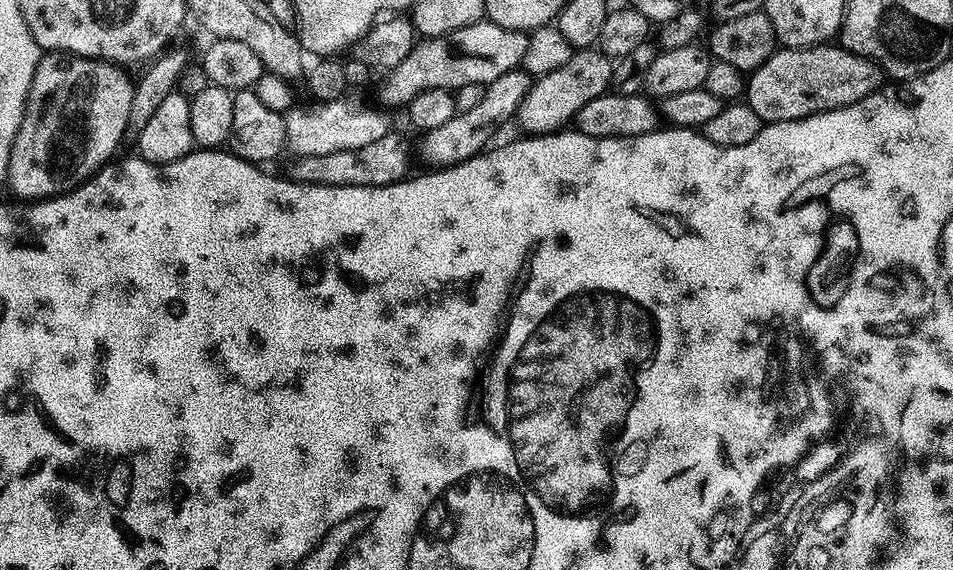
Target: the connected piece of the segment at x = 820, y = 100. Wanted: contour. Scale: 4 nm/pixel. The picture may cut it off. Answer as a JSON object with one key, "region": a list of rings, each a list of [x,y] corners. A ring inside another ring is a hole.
{"region":[[[817,46],[815,48],[786,48],[781,47],[779,50],[773,52],[772,57],[767,60],[762,66],[758,66],[746,80],[746,103],[750,110],[758,116],[764,124],[785,124],[788,120],[805,120],[808,116],[817,116],[820,112],[833,112],[839,108],[850,106],[854,102],[858,102],[862,98],[872,95],[881,87],[880,80],[882,81],[879,69],[867,60],[861,59],[860,56],[853,55],[852,52],[845,52],[839,46]]]}

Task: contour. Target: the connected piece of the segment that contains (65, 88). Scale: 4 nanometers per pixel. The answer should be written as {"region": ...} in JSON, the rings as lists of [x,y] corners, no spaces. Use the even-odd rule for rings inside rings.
{"region":[[[68,58],[63,64],[60,60],[63,59],[41,59],[26,102],[22,126],[12,147],[7,187],[13,188],[24,202],[46,200],[72,192],[80,184],[86,183],[117,155],[116,147],[123,142],[124,132],[129,131],[128,115],[133,89],[131,83],[126,83],[125,78],[116,73],[119,71],[115,67],[104,62]]]}

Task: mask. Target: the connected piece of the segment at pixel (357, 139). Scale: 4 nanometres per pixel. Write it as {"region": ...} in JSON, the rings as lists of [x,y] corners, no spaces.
{"region":[[[351,98],[331,100],[328,104],[312,102],[309,105],[309,108],[293,106],[283,113],[287,147],[293,148],[297,157],[322,156],[342,150],[352,152],[356,148],[370,146],[370,142],[378,142],[378,138],[390,130],[386,113],[368,104],[355,104]]]}

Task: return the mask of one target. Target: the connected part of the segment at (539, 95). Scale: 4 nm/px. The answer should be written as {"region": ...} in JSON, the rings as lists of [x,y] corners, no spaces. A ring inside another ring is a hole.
{"region":[[[599,50],[573,51],[566,66],[559,68],[554,74],[533,79],[530,94],[515,114],[515,123],[520,123],[521,133],[530,136],[547,136],[561,131],[567,125],[564,124],[567,120],[568,123],[575,121],[578,110],[582,110],[586,102],[594,102],[594,98],[609,91],[614,77],[615,67],[611,57]]]}

